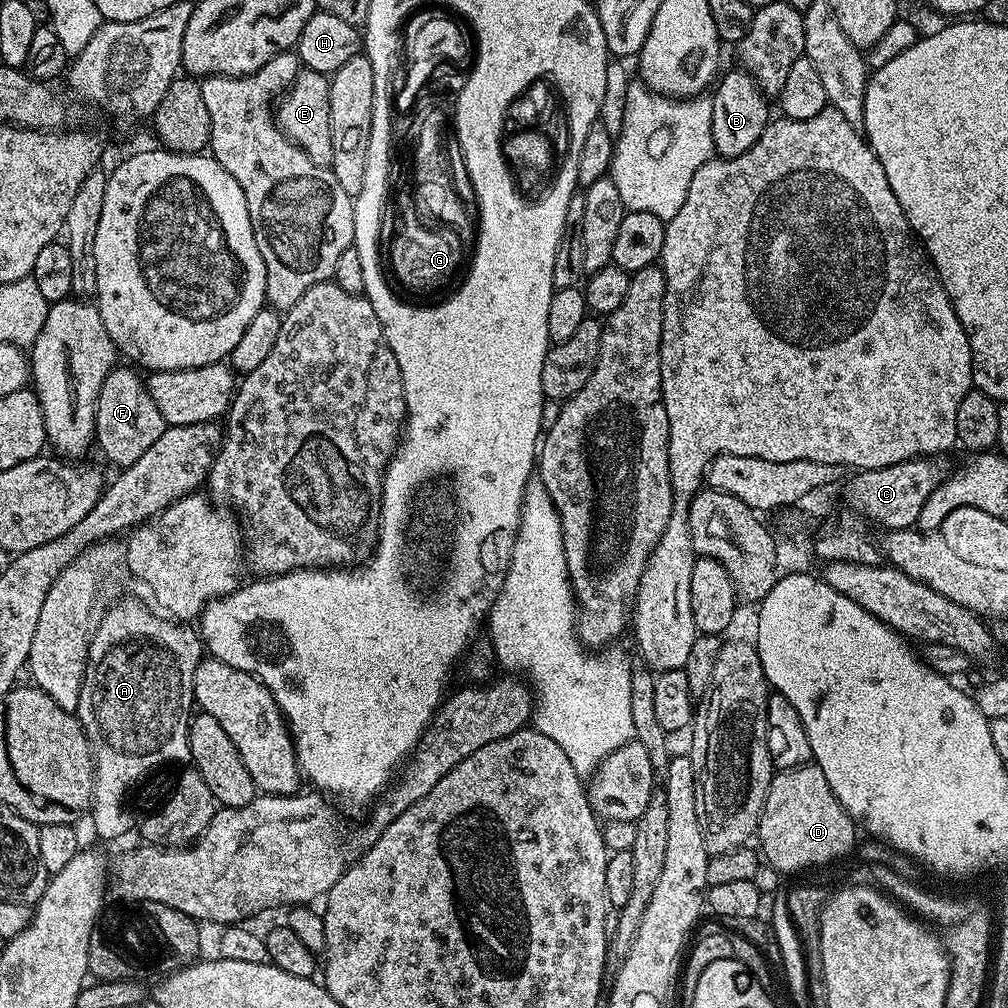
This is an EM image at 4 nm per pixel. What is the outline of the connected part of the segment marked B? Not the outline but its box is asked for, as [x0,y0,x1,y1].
[710,70,770,160]

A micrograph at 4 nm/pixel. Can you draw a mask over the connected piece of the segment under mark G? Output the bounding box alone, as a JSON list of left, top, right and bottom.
[380,203,470,306]

